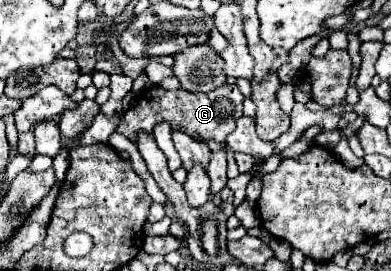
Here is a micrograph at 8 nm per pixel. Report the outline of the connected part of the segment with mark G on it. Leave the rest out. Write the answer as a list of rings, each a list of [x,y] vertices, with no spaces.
[[[224,84],[222,88],[216,88],[208,94],[190,94],[186,90],[164,90],[160,86],[152,86],[152,88],[146,88],[140,94],[138,104],[122,116],[116,132],[132,140],[136,132],[140,130],[152,132],[152,128],[158,122],[168,120],[172,128],[182,128],[182,132],[190,134],[196,140],[214,138],[216,142],[224,142],[228,132],[232,132],[236,120],[242,116],[242,102],[244,102],[242,92],[238,90],[238,86],[230,86],[230,84]]]

